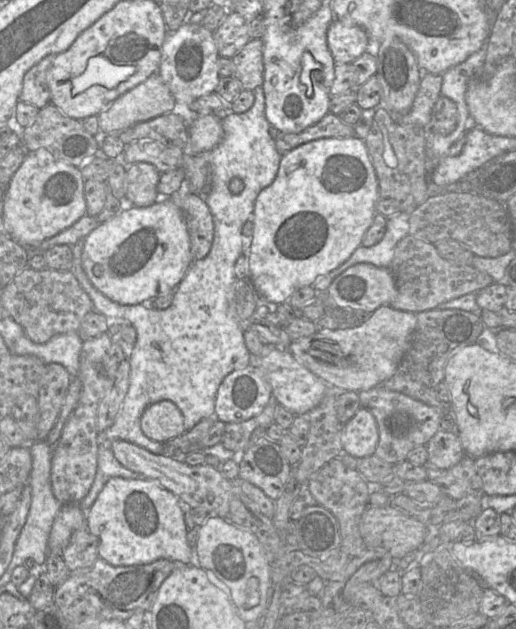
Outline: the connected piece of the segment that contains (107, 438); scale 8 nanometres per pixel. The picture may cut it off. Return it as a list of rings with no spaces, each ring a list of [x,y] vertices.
[[[262,86],[255,88],[253,90],[253,92],[254,92],[254,97],[255,97],[254,103],[248,111],[246,111],[244,113],[234,113],[232,111],[226,117],[222,118],[222,127],[223,127],[224,133],[223,133],[223,138],[222,138],[221,142],[213,149],[211,149],[207,152],[204,152],[202,154],[197,154],[197,155],[202,155],[204,157],[205,161],[208,163],[210,170],[211,170],[209,189],[207,192],[199,194],[199,195],[202,196],[203,200],[208,205],[210,212],[212,214],[213,222],[214,222],[214,238],[213,238],[213,243],[212,243],[211,249],[210,249],[209,253],[207,254],[207,256],[204,257],[203,259],[194,261],[194,263],[192,263],[191,266],[189,267],[189,269],[186,272],[185,276],[183,277],[182,281],[175,289],[175,297],[174,297],[174,300],[173,300],[170,307],[168,307],[167,309],[164,309],[164,310],[158,310],[158,309],[153,308],[151,305],[141,305],[141,304],[122,305],[122,304],[118,304],[118,303],[110,300],[108,297],[106,297],[104,294],[102,294],[100,291],[98,291],[92,285],[92,283],[88,279],[85,271],[83,270],[81,256],[82,256],[82,251],[83,251],[84,240],[79,240],[78,242],[76,242],[74,245],[71,246],[71,250],[73,253],[73,257],[72,257],[73,258],[73,265],[69,271],[73,273],[73,275],[75,276],[75,278],[77,279],[77,281],[79,282],[79,284],[81,285],[83,290],[87,293],[87,295],[91,299],[94,310],[97,311],[98,313],[104,315],[110,321],[125,321],[125,322],[130,323],[131,325],[133,325],[135,327],[136,332],[137,332],[137,339],[136,339],[135,344],[131,347],[128,347],[129,348],[128,349],[128,360],[130,363],[130,376],[129,376],[129,388],[128,388],[127,394],[122,402],[120,411],[119,411],[114,423],[108,429],[106,429],[104,433],[100,433],[102,442],[100,442],[100,445],[98,446],[96,474],[95,474],[93,483],[90,487],[88,494],[78,503],[81,510],[84,511],[85,513],[87,513],[89,508],[94,503],[99,492],[102,490],[103,486],[106,484],[106,482],[110,478],[121,477],[124,479],[147,479],[144,476],[142,476],[136,472],[133,472],[133,471],[125,468],[124,466],[122,466],[116,460],[114,455],[112,454],[112,451],[110,450],[109,445],[107,443],[115,441],[115,440],[123,440],[123,441],[131,442],[139,447],[142,447],[151,453],[163,454],[164,444],[149,439],[148,437],[146,437],[144,435],[144,433],[141,430],[140,419],[141,419],[141,416],[142,416],[144,410],[149,405],[156,403],[156,402],[159,402],[159,401],[162,401],[162,400],[170,400],[170,401],[174,402],[179,407],[179,409],[181,410],[181,412],[183,414],[185,430],[188,431],[188,430],[192,429],[196,424],[198,424],[201,420],[208,418],[212,415],[216,415],[215,414],[216,395],[217,395],[218,388],[219,388],[220,384],[222,383],[222,381],[224,380],[224,378],[228,374],[230,374],[231,372],[233,372],[235,370],[243,369],[243,368],[247,367],[248,365],[250,365],[251,353],[247,349],[247,347],[245,345],[245,341],[244,341],[244,323],[238,318],[237,313],[236,313],[236,308],[235,308],[235,283],[237,281],[237,278],[235,275],[235,263],[236,263],[237,259],[241,255],[243,255],[243,234],[242,234],[243,225],[245,224],[245,222],[247,220],[253,220],[253,211],[254,211],[256,199],[257,199],[259,193],[264,188],[269,186],[276,178],[277,173],[278,173],[278,169],[279,169],[279,165],[280,165],[280,161],[281,161],[281,157],[282,157],[282,155],[276,149],[275,140],[271,137],[271,135],[269,133],[270,123],[268,122],[268,120],[266,118],[266,114],[265,114],[265,95],[264,95],[264,91],[262,89]]]

